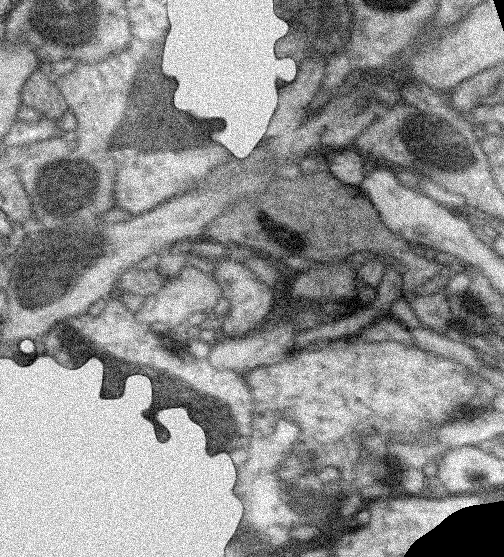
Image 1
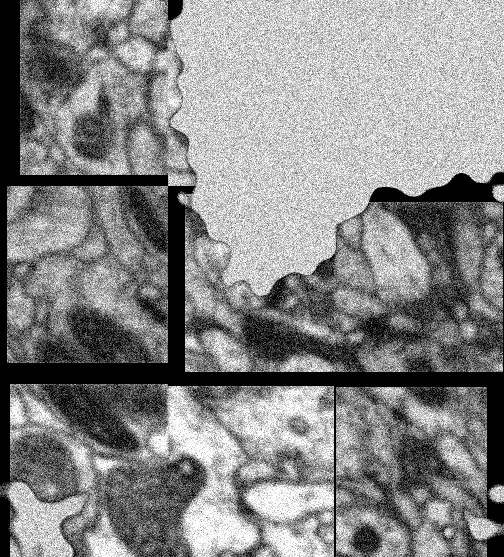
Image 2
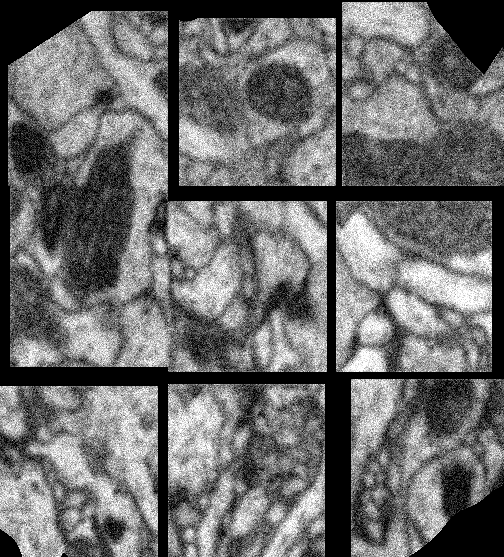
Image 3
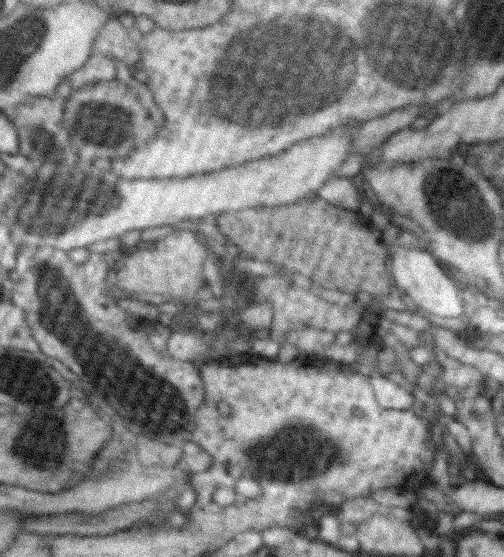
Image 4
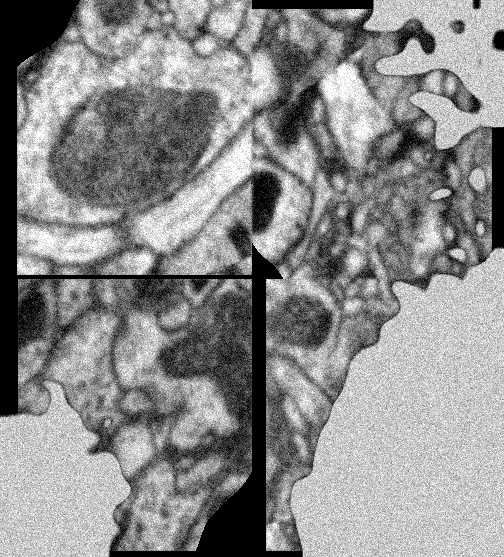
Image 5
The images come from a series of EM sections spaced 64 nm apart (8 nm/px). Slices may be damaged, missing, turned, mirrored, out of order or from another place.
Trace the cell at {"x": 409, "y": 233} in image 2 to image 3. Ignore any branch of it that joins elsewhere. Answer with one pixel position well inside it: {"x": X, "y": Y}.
{"x": 371, "y": 400}

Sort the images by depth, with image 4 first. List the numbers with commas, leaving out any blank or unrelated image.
4, 1, 3, 5, 2

